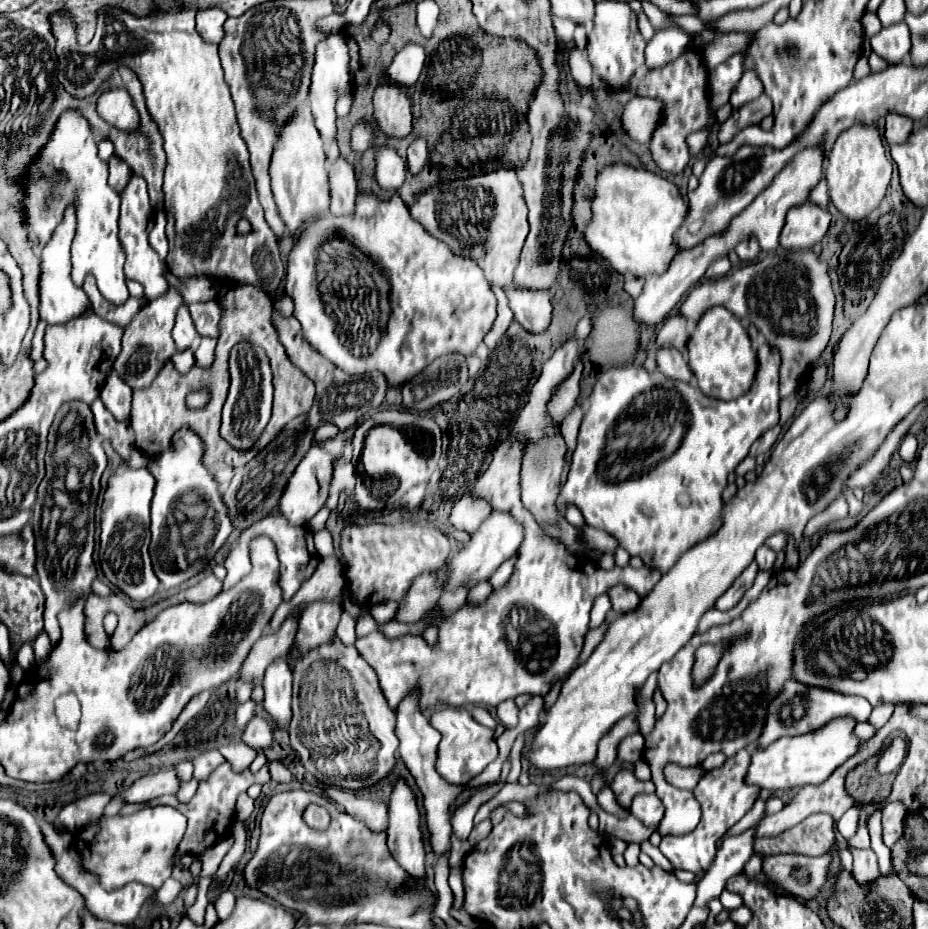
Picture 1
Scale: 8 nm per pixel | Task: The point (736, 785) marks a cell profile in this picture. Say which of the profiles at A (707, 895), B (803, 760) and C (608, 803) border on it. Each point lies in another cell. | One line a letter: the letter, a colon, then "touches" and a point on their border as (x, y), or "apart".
A: touches (709, 865)
B: touches (747, 772)
C: apart

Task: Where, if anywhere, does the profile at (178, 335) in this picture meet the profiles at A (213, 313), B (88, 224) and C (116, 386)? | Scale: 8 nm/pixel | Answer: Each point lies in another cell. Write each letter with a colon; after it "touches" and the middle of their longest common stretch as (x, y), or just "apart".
A: touches (193, 322)
B: apart
C: apart

